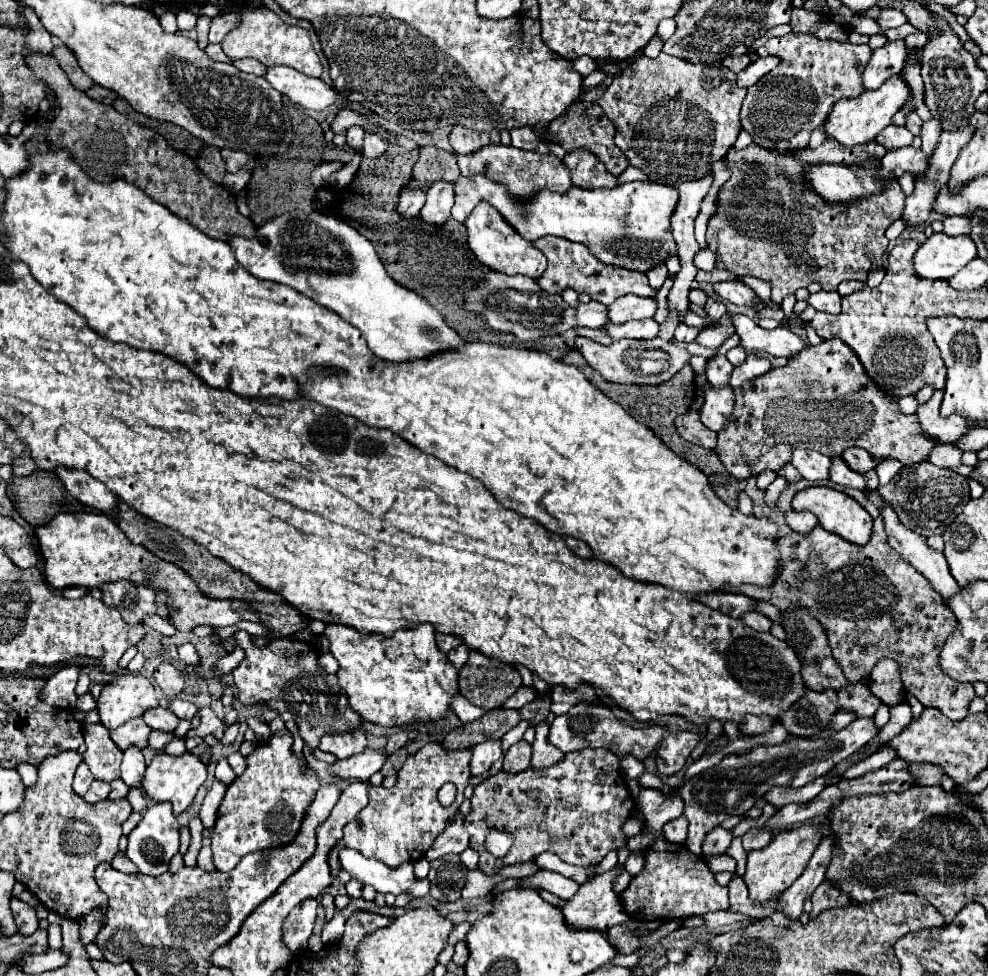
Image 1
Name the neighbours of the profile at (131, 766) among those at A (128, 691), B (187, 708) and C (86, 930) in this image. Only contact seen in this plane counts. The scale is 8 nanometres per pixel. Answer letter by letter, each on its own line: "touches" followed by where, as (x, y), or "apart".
A: apart
B: apart
C: apart

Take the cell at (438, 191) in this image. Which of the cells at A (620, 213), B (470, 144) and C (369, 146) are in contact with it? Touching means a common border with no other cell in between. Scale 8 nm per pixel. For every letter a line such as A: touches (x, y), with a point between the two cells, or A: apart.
A: touches (454, 199)
B: apart
C: apart

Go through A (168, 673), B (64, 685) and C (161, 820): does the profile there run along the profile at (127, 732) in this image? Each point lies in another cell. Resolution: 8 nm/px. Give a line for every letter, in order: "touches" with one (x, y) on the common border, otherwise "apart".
A: apart
B: apart
C: apart

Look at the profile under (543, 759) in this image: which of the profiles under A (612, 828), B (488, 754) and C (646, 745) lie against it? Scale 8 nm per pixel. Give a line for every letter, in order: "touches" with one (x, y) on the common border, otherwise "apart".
A: touches (548, 766)
B: apart
C: touches (551, 742)

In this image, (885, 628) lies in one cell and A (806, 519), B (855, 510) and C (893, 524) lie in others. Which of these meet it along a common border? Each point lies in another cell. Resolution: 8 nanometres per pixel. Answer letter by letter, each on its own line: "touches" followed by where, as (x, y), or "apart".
A: touches (804, 534)
B: touches (844, 538)
C: touches (908, 562)

